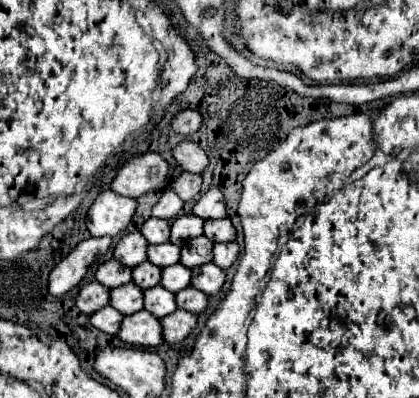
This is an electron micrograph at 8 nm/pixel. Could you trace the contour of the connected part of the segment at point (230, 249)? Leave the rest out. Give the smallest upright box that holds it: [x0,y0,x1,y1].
[214,242,240,270]

